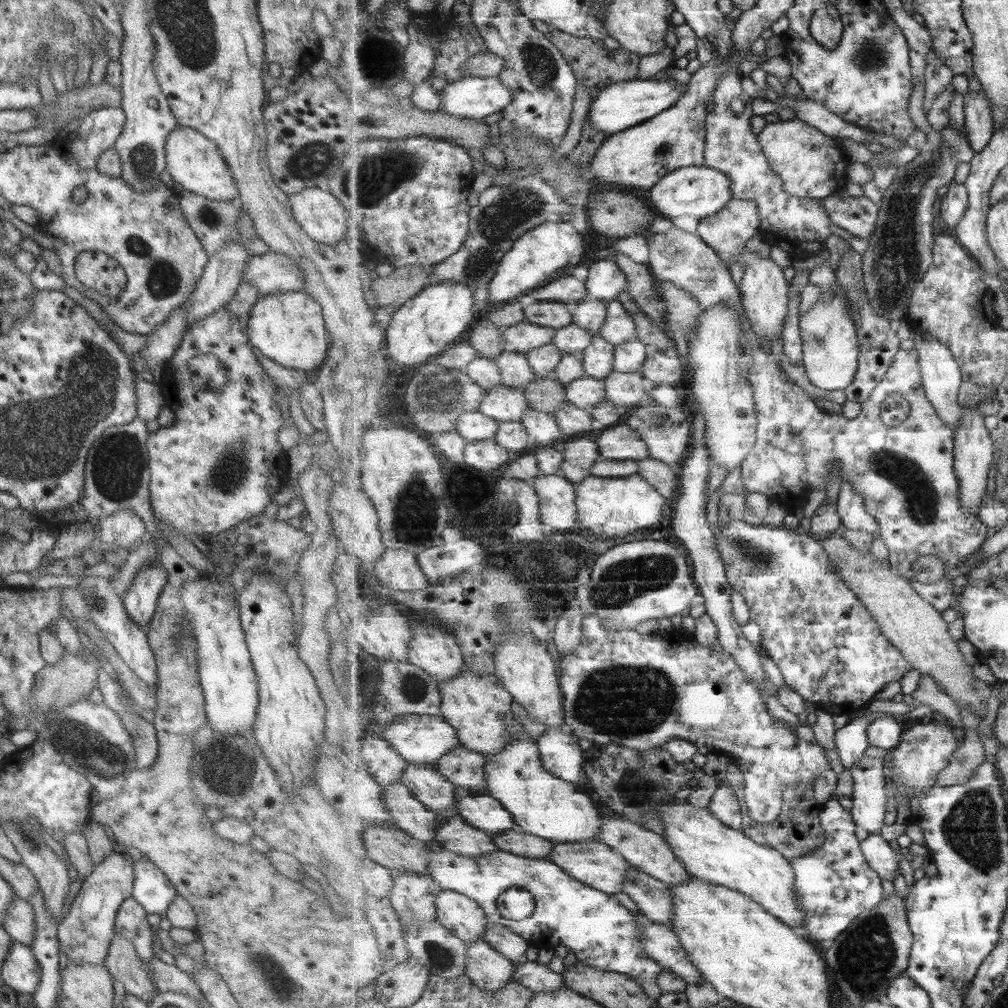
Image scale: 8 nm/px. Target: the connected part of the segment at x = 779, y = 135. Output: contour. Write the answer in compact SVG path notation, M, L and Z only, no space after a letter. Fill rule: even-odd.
M800 118L768 123L760 133L760 138L770 164L782 175L785 189L793 195L800 198L825 199L839 193L846 186L846 170L852 162L839 138L828 136Z

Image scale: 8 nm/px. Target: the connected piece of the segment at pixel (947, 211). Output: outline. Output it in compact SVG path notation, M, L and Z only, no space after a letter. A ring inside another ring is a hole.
M952 181L943 193L943 203L939 213L948 226L957 228L964 220L971 203L971 194L966 184Z

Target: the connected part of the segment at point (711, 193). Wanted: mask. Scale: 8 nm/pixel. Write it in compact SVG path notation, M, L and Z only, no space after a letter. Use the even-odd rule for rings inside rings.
M689 166L667 174L646 192L646 196L658 214L666 219L689 214L702 221L720 213L734 200L733 182L729 174L714 167Z

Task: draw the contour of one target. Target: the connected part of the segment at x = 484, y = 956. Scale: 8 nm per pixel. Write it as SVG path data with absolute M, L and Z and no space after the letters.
M485 939L469 945L469 972L473 981L484 990L496 992L506 988L517 974L517 963L496 950Z

